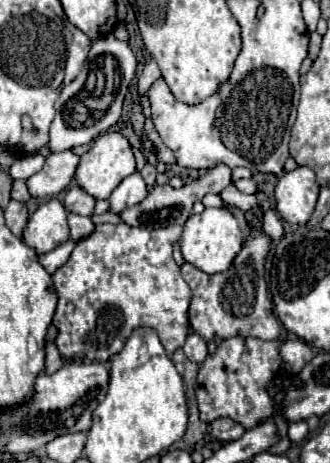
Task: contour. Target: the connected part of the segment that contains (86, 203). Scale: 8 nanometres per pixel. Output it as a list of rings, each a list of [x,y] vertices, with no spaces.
[[[75,185],[75,187],[67,189],[63,203],[65,203],[67,211],[73,211],[73,213],[79,213],[79,215],[91,215],[93,207],[95,207],[95,197],[89,195],[85,189]]]

